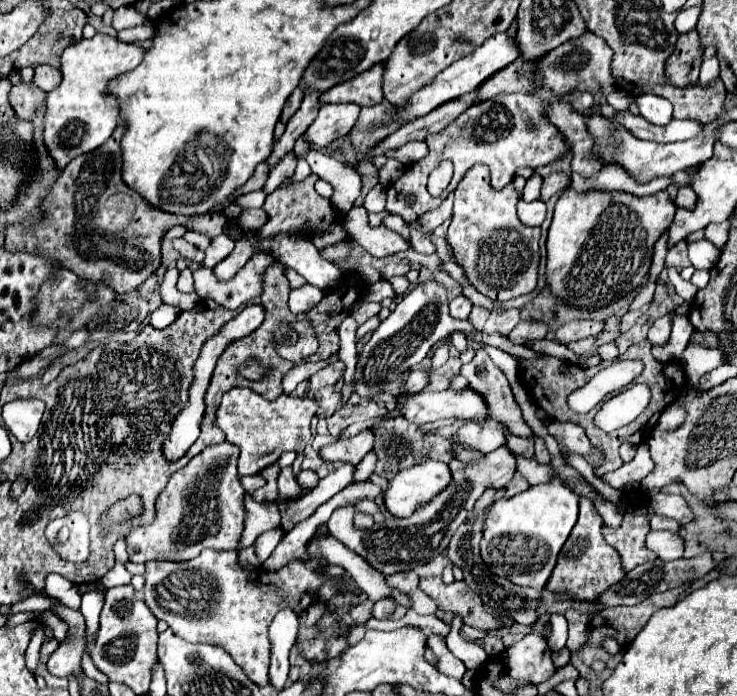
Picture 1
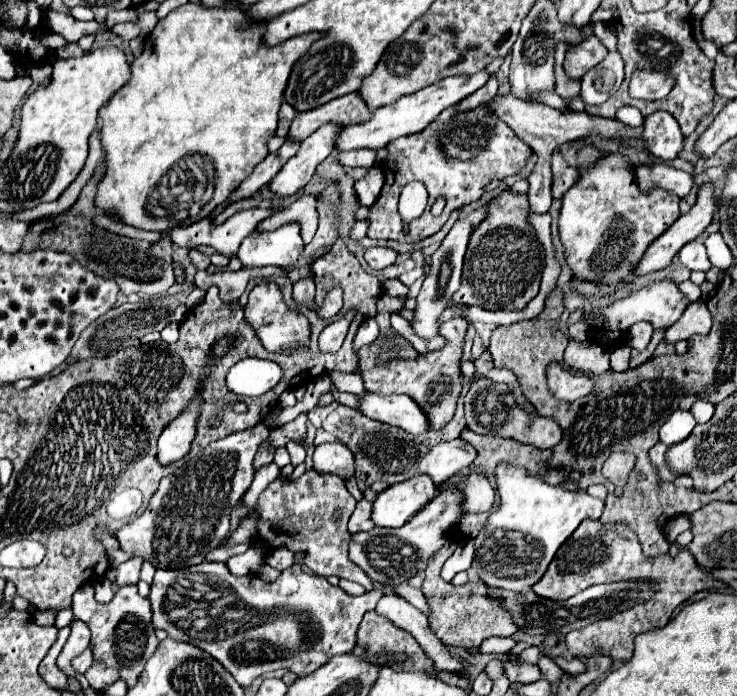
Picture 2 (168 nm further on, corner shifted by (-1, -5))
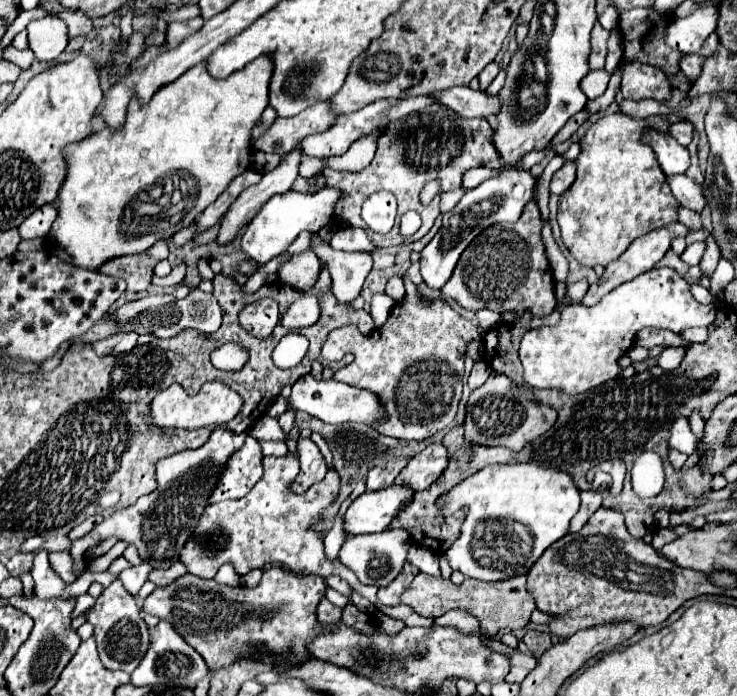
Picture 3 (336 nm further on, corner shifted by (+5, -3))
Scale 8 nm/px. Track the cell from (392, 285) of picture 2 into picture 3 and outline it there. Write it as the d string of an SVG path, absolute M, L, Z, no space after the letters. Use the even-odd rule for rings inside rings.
M398 276L390 278L390 280L388 280L388 284L386 284L386 294L388 294L390 298L394 298L396 302L398 302L398 300L402 300L402 298L406 296L406 288L404 288L402 278L398 278Z

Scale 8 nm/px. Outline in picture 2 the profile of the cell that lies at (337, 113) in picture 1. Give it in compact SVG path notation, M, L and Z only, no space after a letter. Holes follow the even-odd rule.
M324 124L300 144L298 154L294 154L268 184L274 198L294 196L310 182L316 166L334 150L334 136L340 130L336 124Z

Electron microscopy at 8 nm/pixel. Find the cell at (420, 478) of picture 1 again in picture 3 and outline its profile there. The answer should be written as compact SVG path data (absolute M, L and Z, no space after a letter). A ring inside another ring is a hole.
M388 486L382 490L366 490L346 510L344 522L348 534L372 534L384 532L396 514L412 500L414 490L410 486Z

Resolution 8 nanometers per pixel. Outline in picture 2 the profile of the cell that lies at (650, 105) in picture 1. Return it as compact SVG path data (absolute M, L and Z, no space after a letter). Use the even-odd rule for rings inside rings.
M654 112L652 116L648 116L638 138L644 142L646 150L662 160L678 158L680 150L684 148L684 136L674 116L670 116L668 112Z

